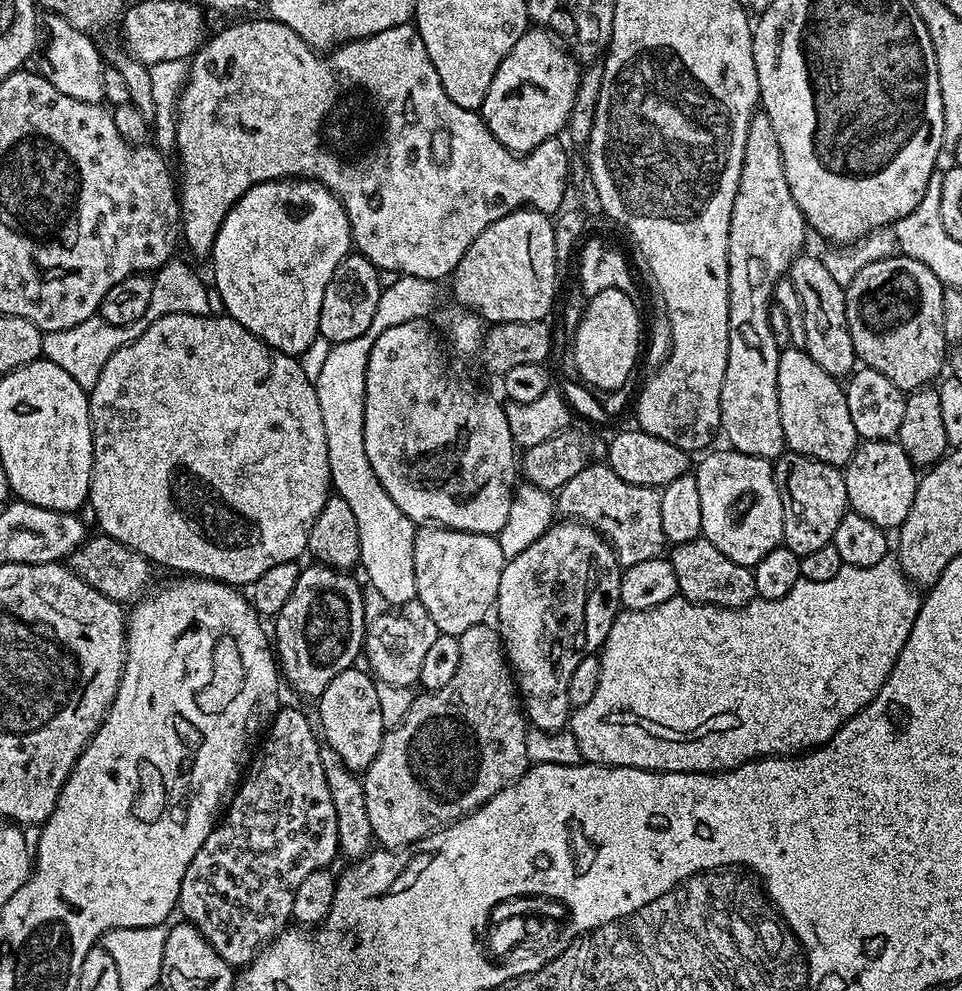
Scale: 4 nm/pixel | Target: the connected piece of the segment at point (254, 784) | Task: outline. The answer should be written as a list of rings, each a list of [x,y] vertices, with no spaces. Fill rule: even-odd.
[[[281,707],[272,717],[266,735],[259,741],[260,749],[258,744],[256,757],[254,752],[222,819],[202,842],[198,854],[186,866],[186,878],[182,878],[179,915],[184,915],[181,917],[193,924],[216,953],[233,966],[249,964],[268,941],[289,927],[294,890],[298,890],[306,874],[329,867],[340,850],[334,802],[330,802],[330,786],[326,786],[322,770],[322,744],[307,714],[296,707]]]

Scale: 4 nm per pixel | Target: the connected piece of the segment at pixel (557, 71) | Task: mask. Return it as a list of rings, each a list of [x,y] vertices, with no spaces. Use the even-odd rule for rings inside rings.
[[[540,26],[529,27],[522,38],[518,38],[518,42],[510,46],[510,54],[502,58],[494,74],[494,82],[490,82],[490,90],[486,90],[484,104],[478,111],[484,117],[484,124],[490,134],[494,134],[494,138],[498,138],[498,142],[502,142],[506,150],[517,154],[532,152],[542,142],[559,137],[565,131],[581,73],[582,68],[576,57],[557,43],[551,31]]]

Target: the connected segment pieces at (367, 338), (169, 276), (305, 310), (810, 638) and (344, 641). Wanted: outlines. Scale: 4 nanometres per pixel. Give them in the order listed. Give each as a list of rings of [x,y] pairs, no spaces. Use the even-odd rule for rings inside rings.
[[[397,275],[393,284],[385,283],[380,290],[378,310],[370,326],[350,342],[331,345],[315,386],[318,406],[322,406],[322,426],[326,426],[326,454],[330,458],[331,487],[335,495],[346,498],[358,522],[359,567],[364,568],[372,588],[385,600],[385,605],[399,606],[416,599],[414,586],[414,538],[417,525],[386,494],[370,458],[366,458],[364,437],[364,399],[366,398],[366,366],[374,342],[390,326],[428,318],[436,304],[437,281]]]
[[[173,258],[167,261],[152,276],[153,293],[150,294],[150,303],[145,314],[132,322],[130,327],[113,326],[106,322],[98,314],[91,316],[78,326],[68,327],[62,331],[45,332],[43,336],[43,359],[54,362],[72,378],[85,391],[91,391],[97,384],[98,375],[104,369],[106,362],[117,352],[128,344],[132,344],[158,320],[166,314],[194,314],[195,316],[211,315],[210,298],[211,291],[208,290],[195,270],[181,258]]]
[[[289,178],[254,186],[229,210],[210,253],[215,295],[224,303],[223,311],[250,334],[265,340],[287,356],[299,357],[320,336],[322,294],[326,282],[353,251],[352,231],[342,202],[317,180]]]
[[[889,558],[878,566],[855,568],[849,564],[838,570],[834,578],[826,582],[800,580],[781,600],[754,599],[745,608],[719,608],[713,604],[695,604],[677,594],[670,602],[654,606],[650,610],[621,610],[610,626],[610,634],[600,649],[600,673],[598,690],[586,706],[575,709],[570,716],[570,731],[577,740],[581,757],[589,764],[606,764],[612,768],[645,768],[651,772],[727,772],[751,760],[763,760],[774,756],[790,756],[815,750],[848,720],[854,719],[882,690],[892,673],[906,638],[920,613],[922,596],[911,580],[904,575],[899,563]]]
[[[312,562],[309,565],[309,568],[301,567],[298,583],[290,593],[290,599],[274,617],[274,652],[278,657],[278,668],[287,687],[291,688],[297,697],[319,698],[334,677],[357,663],[356,656],[358,660],[364,646],[366,615],[364,616],[364,592],[352,574],[339,568],[328,568],[319,562]]]

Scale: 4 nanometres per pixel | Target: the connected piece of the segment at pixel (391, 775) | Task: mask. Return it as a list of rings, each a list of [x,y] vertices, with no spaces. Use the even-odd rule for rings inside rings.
[[[485,622],[470,626],[470,630],[458,639],[460,653],[454,678],[437,692],[421,691],[399,724],[385,731],[382,746],[378,746],[378,754],[374,754],[374,762],[363,769],[366,818],[370,818],[375,843],[385,849],[419,845],[430,833],[481,808],[530,767],[526,754],[530,728],[518,699],[518,689],[504,655],[504,642],[499,631]]]

